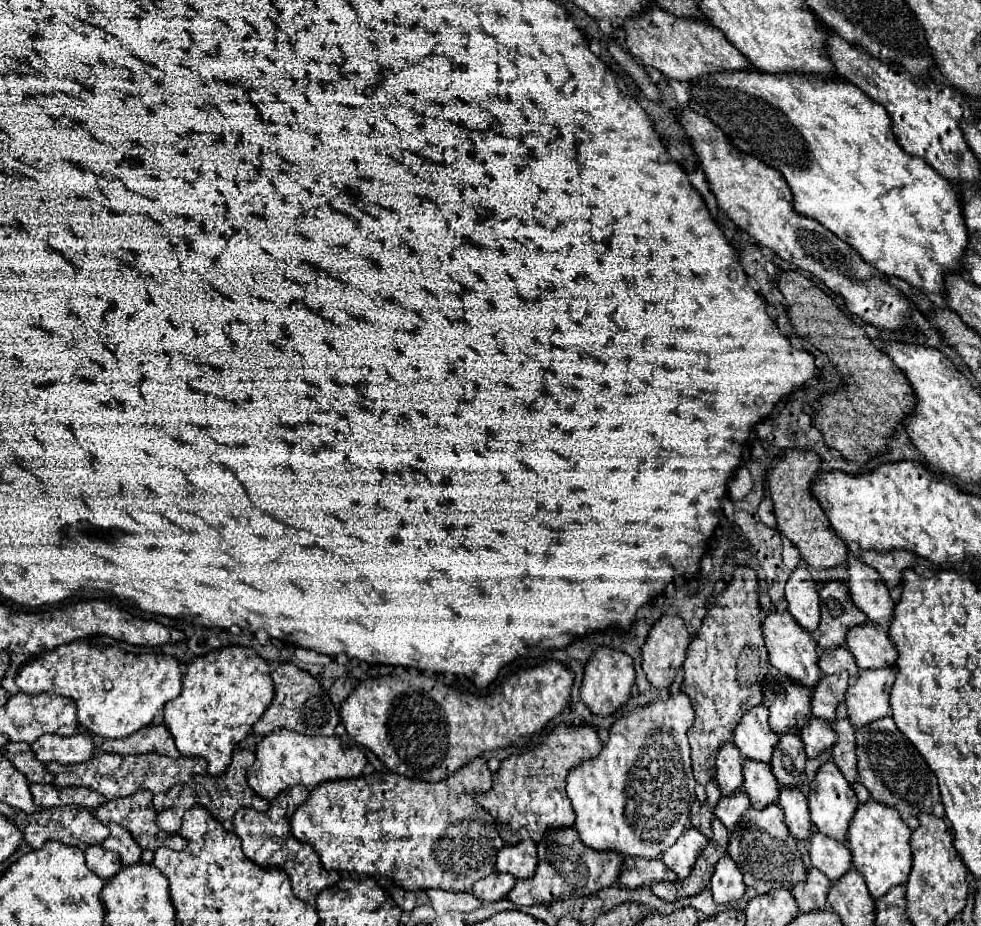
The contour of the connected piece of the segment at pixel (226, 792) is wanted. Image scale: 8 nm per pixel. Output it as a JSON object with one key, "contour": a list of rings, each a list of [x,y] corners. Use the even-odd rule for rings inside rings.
{"contour":[[[237,749],[233,753],[233,763],[229,765],[229,769],[219,775],[219,777],[213,777],[213,775],[193,775],[189,781],[185,783],[177,783],[169,793],[167,797],[173,801],[173,805],[159,813],[157,815],[157,825],[161,831],[165,833],[177,833],[179,827],[181,827],[181,817],[187,809],[191,809],[193,805],[201,805],[201,807],[207,807],[207,811],[213,813],[213,817],[223,823],[225,819],[233,819],[233,815],[239,811],[239,809],[255,809],[255,811],[263,811],[267,807],[267,801],[261,799],[259,795],[255,795],[255,791],[247,785],[247,769],[253,765],[255,761],[255,753],[253,751],[245,751],[245,749]]]}

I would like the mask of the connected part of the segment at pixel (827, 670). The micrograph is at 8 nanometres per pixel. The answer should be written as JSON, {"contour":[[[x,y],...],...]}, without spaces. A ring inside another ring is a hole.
{"contour":[[[839,647],[839,649],[833,649],[833,651],[821,653],[819,669],[821,669],[825,675],[835,675],[835,673],[847,671],[853,679],[859,677],[859,669],[857,669],[857,665],[855,665],[855,657],[853,657],[853,653],[851,653],[849,649],[845,649],[845,647]]]}

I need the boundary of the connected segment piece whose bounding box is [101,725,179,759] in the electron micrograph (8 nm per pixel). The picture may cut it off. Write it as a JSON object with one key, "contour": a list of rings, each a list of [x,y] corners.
{"contour":[[[165,725],[139,729],[139,733],[133,733],[131,737],[125,737],[125,739],[107,739],[107,741],[103,741],[101,749],[107,753],[119,753],[119,755],[159,753],[159,755],[167,755],[171,759],[179,757],[173,737],[167,733]]]}

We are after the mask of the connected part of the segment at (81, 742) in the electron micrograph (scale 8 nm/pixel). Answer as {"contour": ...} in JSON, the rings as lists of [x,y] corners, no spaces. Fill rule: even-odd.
{"contour":[[[77,733],[71,737],[59,737],[59,735],[43,735],[35,743],[31,743],[31,751],[41,763],[57,761],[57,763],[83,763],[87,761],[95,747],[91,737]]]}

